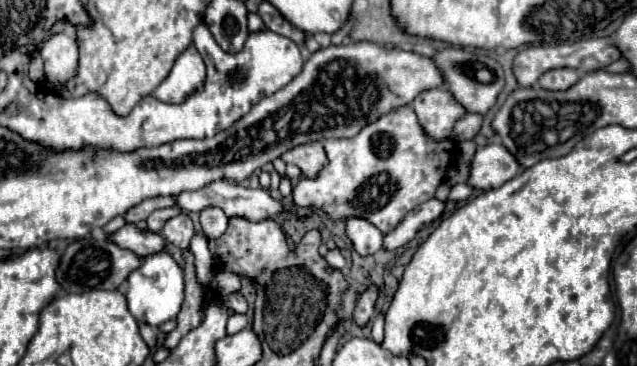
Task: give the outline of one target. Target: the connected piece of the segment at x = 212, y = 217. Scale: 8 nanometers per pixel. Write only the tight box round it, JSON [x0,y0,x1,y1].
[199,207,229,239]

